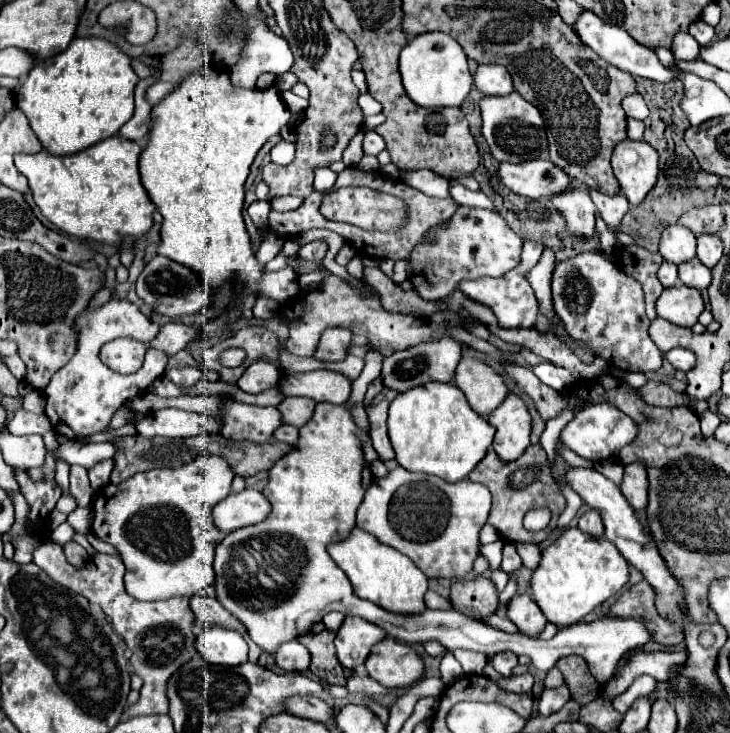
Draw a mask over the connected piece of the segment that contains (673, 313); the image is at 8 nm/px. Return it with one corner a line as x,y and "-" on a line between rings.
686,285
668,287
658,297
656,311
658,311
658,317
674,325
692,327
694,323
698,323
698,317
704,311
704,299
700,291
692,287
686,287

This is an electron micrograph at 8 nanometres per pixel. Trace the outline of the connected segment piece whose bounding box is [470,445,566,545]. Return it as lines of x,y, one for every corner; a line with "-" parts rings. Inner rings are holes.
530,445
522,457
516,461
500,461
500,457
490,449
486,457
476,465
476,469
470,473
470,479
476,483
482,483
492,493
492,509
488,515
488,523
494,525
494,529
500,533
500,537
506,543
542,543
546,537
554,531
556,521
560,513
566,509
566,499
560,493
560,487
556,479
552,477
552,467
548,465
548,455
540,445
-
534,507
550,507
552,511
552,523
542,531
526,531
522,525
524,513

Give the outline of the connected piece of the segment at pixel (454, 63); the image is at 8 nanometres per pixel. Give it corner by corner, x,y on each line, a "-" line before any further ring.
440,31
424,33
408,41
399,55
399,71
406,95
410,99
416,99
416,105
424,109
462,107
472,89
472,75
468,71
466,53
452,37

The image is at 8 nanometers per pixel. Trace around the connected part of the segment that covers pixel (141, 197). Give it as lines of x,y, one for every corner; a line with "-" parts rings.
114,135
74,155
52,155
48,151
16,155
14,165
28,179
44,217
58,229
80,239
120,245
124,235
148,233
156,209
140,181
140,153
142,147
136,141

